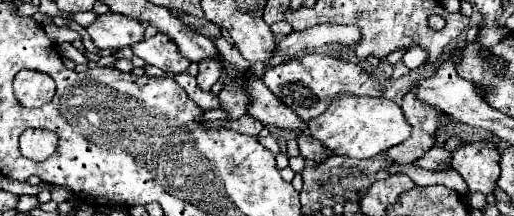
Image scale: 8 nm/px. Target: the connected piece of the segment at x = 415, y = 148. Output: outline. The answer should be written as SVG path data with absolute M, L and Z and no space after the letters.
M410 90L404 96L402 110L412 128L412 134L406 142L394 146L394 150L388 150L386 154L390 158L394 158L396 164L410 164L436 144L444 112L438 110L436 106L422 102L416 96L416 90Z

